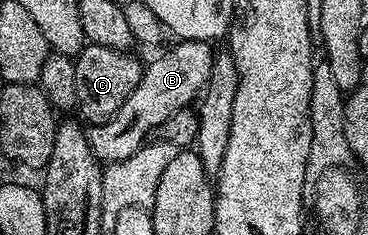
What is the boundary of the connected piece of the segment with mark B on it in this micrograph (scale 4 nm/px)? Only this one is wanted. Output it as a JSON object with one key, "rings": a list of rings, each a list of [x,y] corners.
{"rings":[[[179,40],[170,53],[162,53],[151,65],[147,64],[142,70],[140,83],[136,83],[136,91],[124,99],[120,111],[112,115],[102,125],[89,126],[88,136],[92,151],[98,156],[99,162],[111,163],[128,159],[134,152],[141,148],[144,142],[168,119],[168,115],[176,115],[176,111],[187,108],[191,104],[190,100],[197,98],[206,87],[209,73],[212,71],[215,50],[209,41],[183,41]]]}

